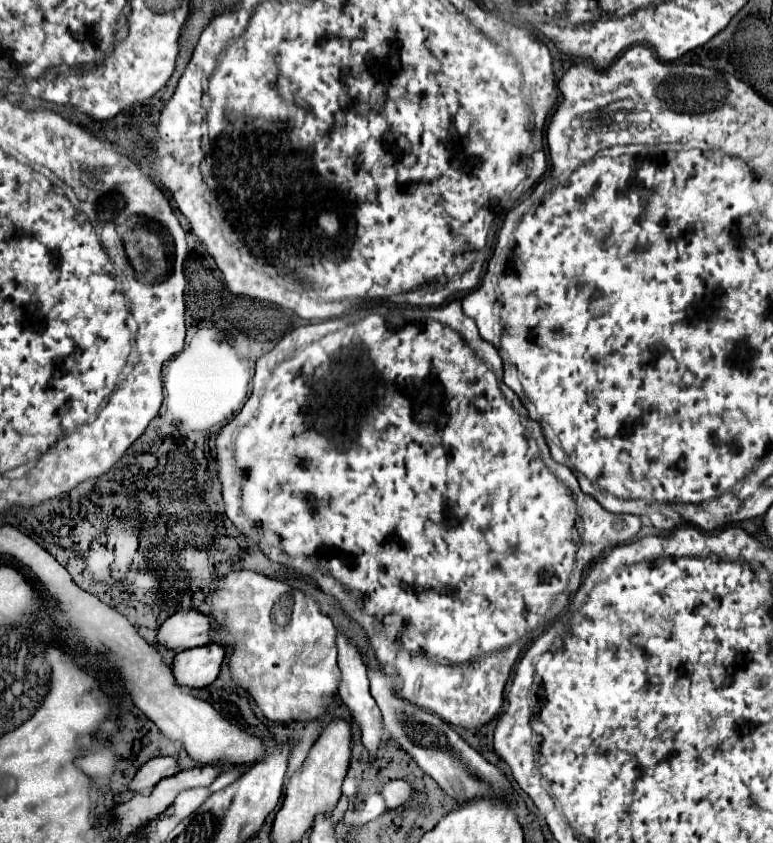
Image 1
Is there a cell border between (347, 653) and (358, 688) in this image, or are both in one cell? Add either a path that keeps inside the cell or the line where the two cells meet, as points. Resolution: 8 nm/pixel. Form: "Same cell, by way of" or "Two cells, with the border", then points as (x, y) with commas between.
Same cell, by way of (353, 671)

